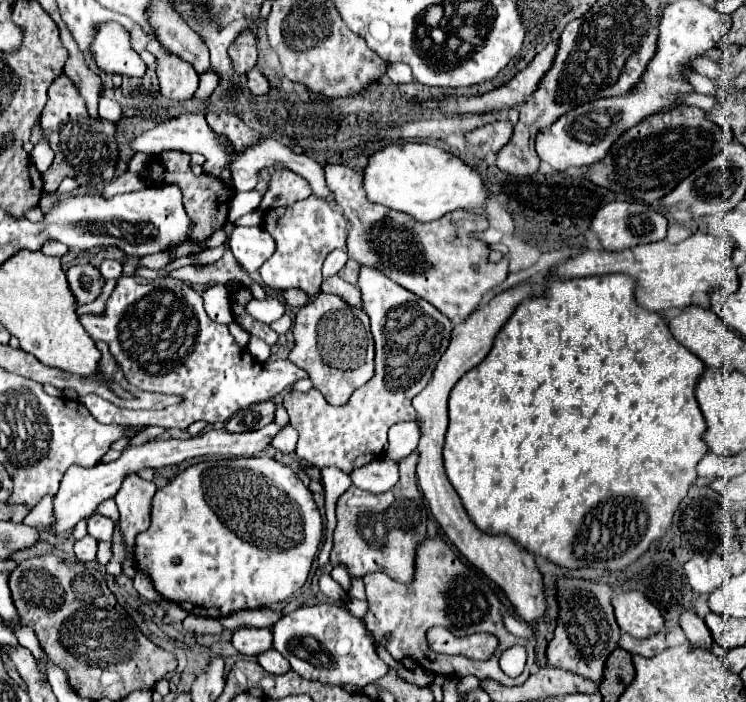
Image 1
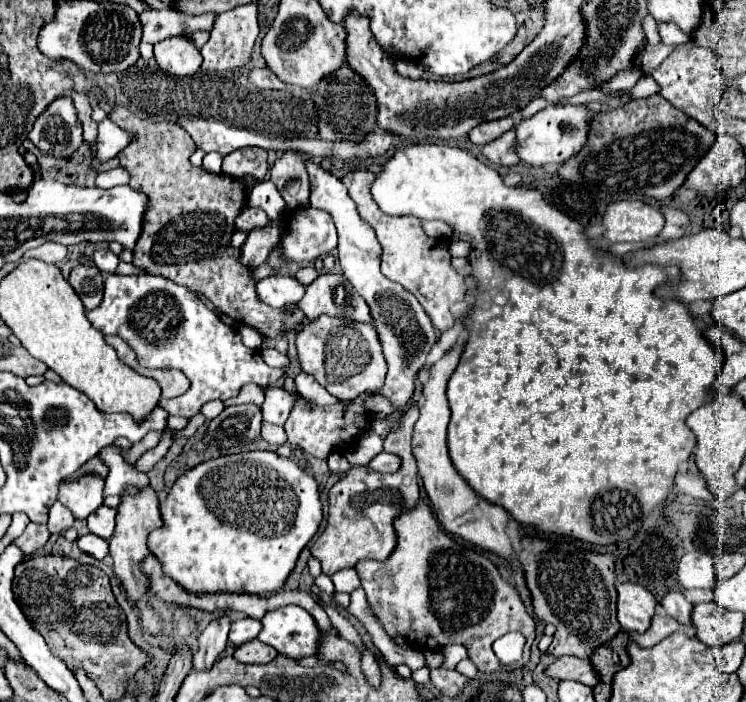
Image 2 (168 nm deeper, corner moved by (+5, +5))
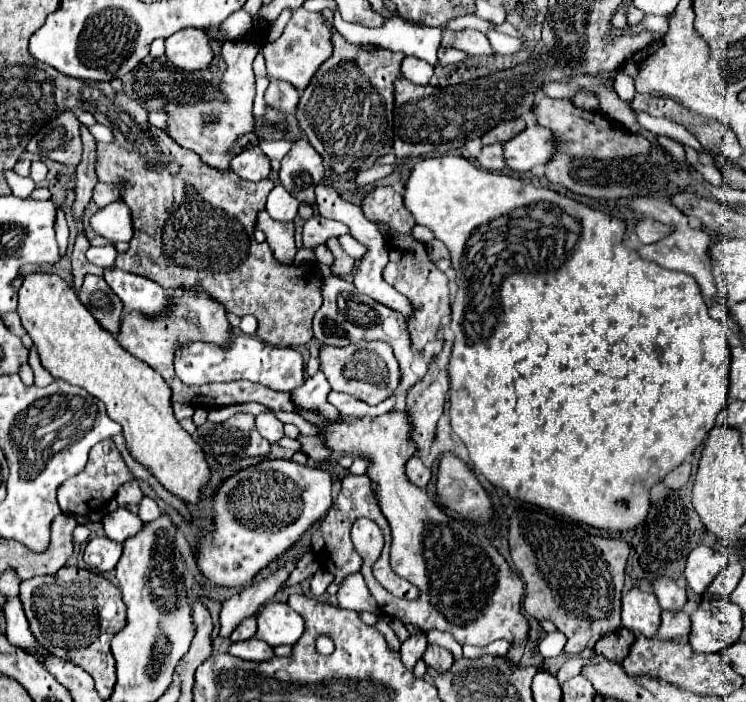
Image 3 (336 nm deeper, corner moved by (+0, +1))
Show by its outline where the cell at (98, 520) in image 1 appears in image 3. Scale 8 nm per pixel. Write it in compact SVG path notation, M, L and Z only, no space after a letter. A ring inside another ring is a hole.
M116 509L104 517L104 531L116 543L124 543L126 539L134 537L144 529L144 523L138 515L130 513L128 509Z

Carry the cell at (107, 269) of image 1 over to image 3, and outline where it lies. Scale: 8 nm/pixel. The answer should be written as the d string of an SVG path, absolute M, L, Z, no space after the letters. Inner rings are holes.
M104 245L104 247L90 247L86 257L90 259L90 263L98 265L98 267L110 267L114 265L114 259L116 259L116 249L114 245Z

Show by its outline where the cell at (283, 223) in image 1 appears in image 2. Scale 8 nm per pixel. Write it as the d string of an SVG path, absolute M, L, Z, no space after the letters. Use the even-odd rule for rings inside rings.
M299 207L287 213L289 233L281 239L283 263L303 263L325 257L337 249L337 229L329 213L315 207Z

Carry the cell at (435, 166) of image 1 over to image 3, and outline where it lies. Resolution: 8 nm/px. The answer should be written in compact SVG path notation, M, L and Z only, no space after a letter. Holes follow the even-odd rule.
M444 155L444 157L434 157L434 159L422 159L414 165L412 173L410 173L410 179L406 183L406 191L404 191L404 203L406 207L412 211L414 219L418 225L424 225L428 227L436 239L440 239L448 251L450 251L450 259L452 259L452 269L456 271L456 277L454 281L458 283L458 291L456 291L456 297L454 297L454 303L452 303L452 325L450 329L454 331L454 347L452 347L452 355L450 355L450 361L448 361L448 377L450 377L450 399L448 399L448 405L450 405L450 425L452 425L452 431L460 437L460 441L466 445L468 449L468 457L470 461L474 463L474 467L488 479L492 481L494 485L500 485L504 487L512 497L516 499L522 499L522 501L528 501L528 503L534 503L534 505L540 505L540 507L546 507L546 509L554 509L556 513L560 515L566 515L574 521L580 521L580 523L586 523L586 525L592 525L592 527L598 527L598 529L604 529L604 531L626 531L626 529L632 529L634 525L638 525L646 513L648 513L648 505L650 505L650 495L648 495L648 489L662 481L664 475L672 469L676 469L684 459L686 455L690 455L702 441L704 437L708 435L708 431L714 427L714 421L716 421L716 415L726 407L728 403L728 373L730 373L730 345L726 349L726 331L722 329L720 321L712 319L708 315L708 305L700 293L700 287L696 283L696 279L692 275L686 275L682 271L668 271L660 265L654 265L646 259L642 259L638 255L636 249L630 249L624 245L624 237L626 237L626 223L618 217L612 217L612 215L606 215L602 211L596 211L584 203L578 203L562 193L556 193L552 189L546 189L546 187L534 187L532 183L522 183L520 179L516 177L508 177L508 175L502 175L502 173L492 173L492 171L486 171L486 169L478 169L476 165L472 165L468 159L464 157L456 157L456 155ZM472 235L478 235L478 241L476 241L476 255L470 255L466 249L466 241L472 237Z

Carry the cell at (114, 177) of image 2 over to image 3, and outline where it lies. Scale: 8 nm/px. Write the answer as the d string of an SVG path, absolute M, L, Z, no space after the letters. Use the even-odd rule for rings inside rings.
M96 185L94 187L94 197L92 197L92 201L96 203L96 207L98 209L102 209L102 207L106 207L106 205L110 205L112 201L118 201L118 189L110 189L110 185Z

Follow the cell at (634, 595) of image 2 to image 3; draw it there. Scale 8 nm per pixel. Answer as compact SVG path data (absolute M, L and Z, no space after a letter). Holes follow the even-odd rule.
M634 587L622 597L622 627L636 635L654 637L660 627L660 611L654 593L644 593Z

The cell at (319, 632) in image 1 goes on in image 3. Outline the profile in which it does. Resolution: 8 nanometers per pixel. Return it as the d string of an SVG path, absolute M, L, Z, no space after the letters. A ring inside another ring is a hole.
M280 601L266 603L258 613L258 631L256 637L266 641L270 647L276 645L294 645L302 635L304 621L288 605Z

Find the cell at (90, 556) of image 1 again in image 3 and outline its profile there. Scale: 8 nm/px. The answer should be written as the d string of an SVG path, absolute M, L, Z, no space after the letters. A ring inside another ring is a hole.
M108 537L90 539L84 549L84 561L92 571L112 571L120 561L122 547L116 541L110 541Z

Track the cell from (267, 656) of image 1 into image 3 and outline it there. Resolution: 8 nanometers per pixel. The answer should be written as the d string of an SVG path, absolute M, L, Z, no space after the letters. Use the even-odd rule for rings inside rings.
M256 637L232 643L228 647L228 653L234 657L240 657L240 659L250 659L250 661L268 661L274 657L272 647L268 647L264 641L260 641Z

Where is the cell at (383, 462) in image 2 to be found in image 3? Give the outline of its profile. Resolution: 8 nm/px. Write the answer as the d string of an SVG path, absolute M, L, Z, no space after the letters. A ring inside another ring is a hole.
M412 457L408 463L406 463L406 475L408 475L408 479L414 483L414 485L418 485L418 487L426 487L428 485L428 481L432 479L432 471L422 463L422 459L420 457Z

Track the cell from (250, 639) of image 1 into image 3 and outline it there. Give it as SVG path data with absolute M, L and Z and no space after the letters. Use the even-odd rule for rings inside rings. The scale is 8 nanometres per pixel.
M256 615L246 617L244 621L240 621L240 625L232 631L230 639L232 641L246 641L246 639L254 637L254 633L256 633Z

